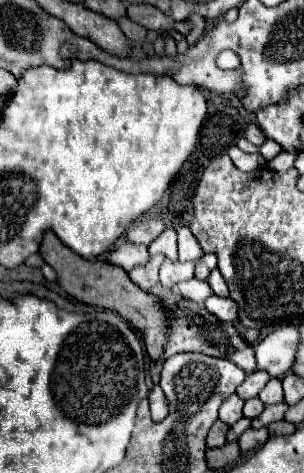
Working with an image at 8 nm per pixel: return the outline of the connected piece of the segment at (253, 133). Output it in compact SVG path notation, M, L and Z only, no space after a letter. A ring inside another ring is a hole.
M252 123L246 127L244 137L246 137L250 143L254 143L256 147L262 147L262 145L264 145L264 141L266 141L266 135L264 135L256 125L252 125Z

